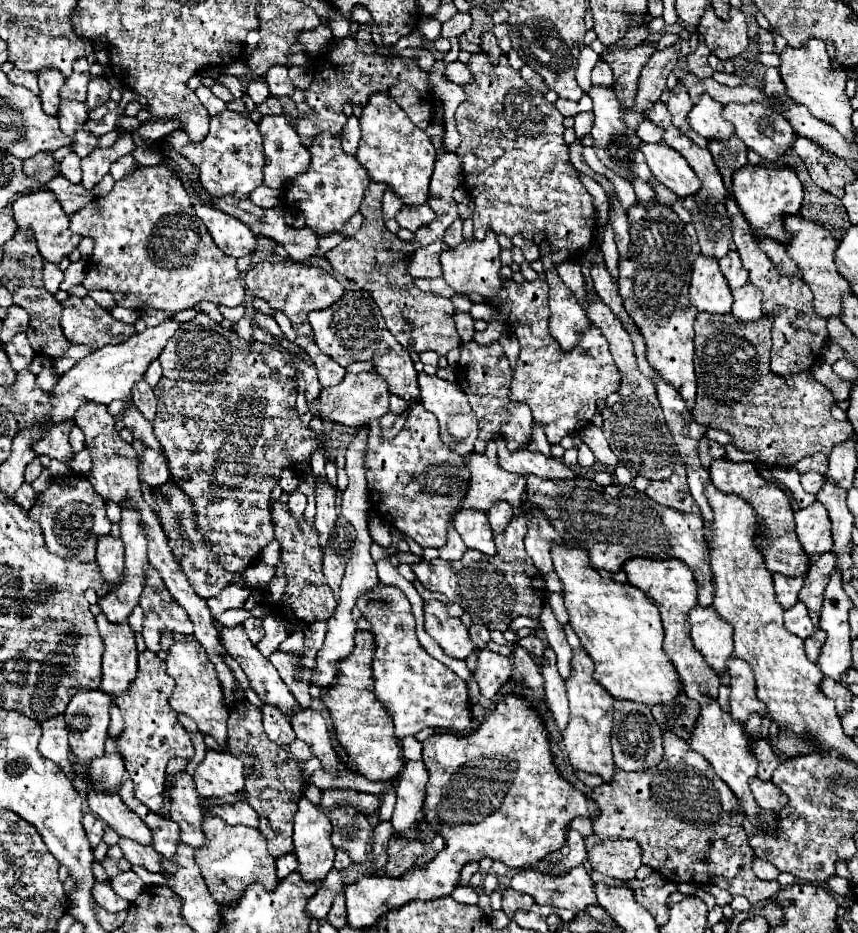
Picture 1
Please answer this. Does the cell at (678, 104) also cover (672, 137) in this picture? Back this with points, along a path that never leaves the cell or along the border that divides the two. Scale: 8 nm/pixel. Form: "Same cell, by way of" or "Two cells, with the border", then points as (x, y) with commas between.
Two cells, with the border (666, 103), (667, 109), (671, 114), (672, 124), (682, 134), (690, 138), (694, 144), (707, 149)

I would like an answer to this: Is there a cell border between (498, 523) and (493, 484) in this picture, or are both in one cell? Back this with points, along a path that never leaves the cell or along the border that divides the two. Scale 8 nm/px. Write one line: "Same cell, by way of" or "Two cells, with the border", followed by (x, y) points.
Two cells, with the border (486, 513), (494, 505), (494, 502), (506, 501), (513, 507)

